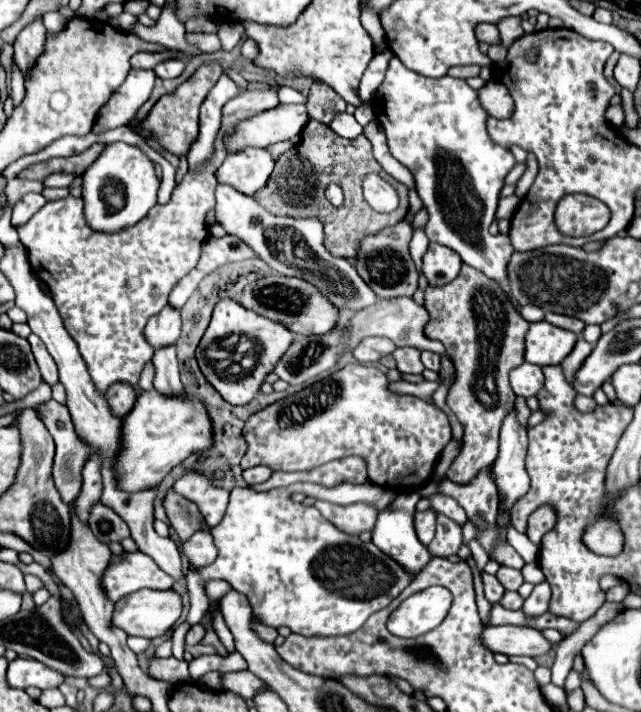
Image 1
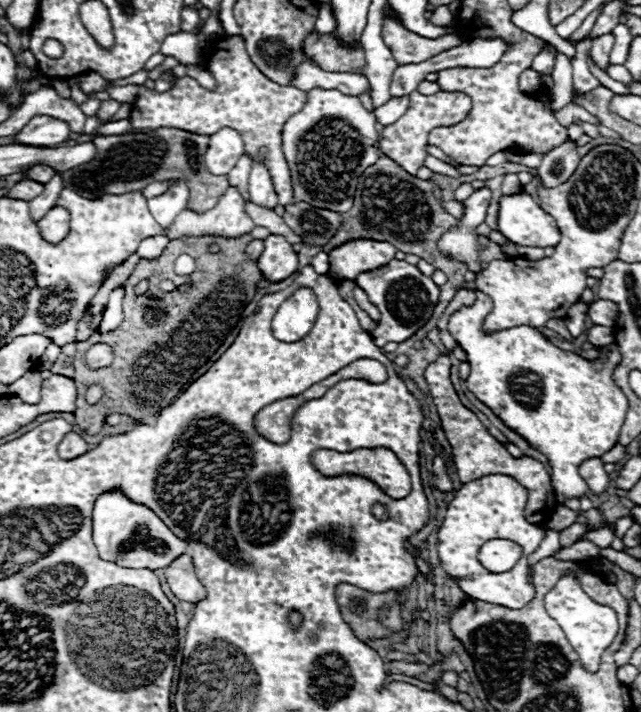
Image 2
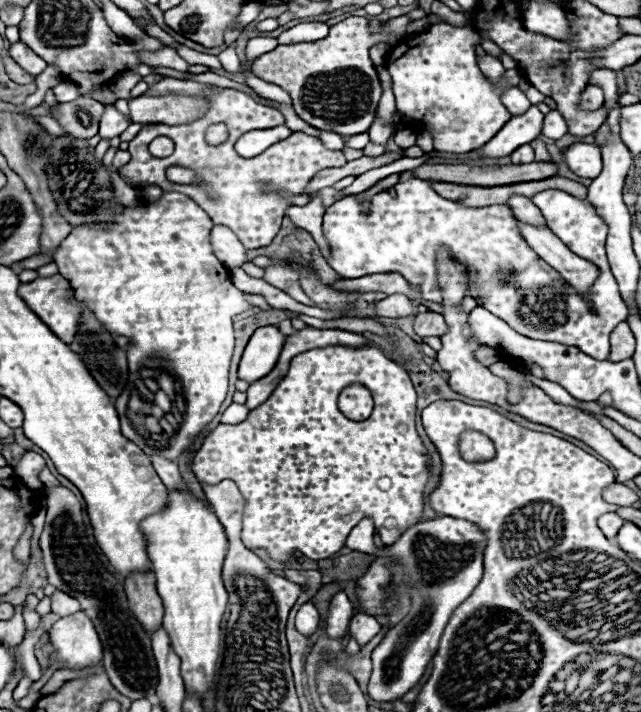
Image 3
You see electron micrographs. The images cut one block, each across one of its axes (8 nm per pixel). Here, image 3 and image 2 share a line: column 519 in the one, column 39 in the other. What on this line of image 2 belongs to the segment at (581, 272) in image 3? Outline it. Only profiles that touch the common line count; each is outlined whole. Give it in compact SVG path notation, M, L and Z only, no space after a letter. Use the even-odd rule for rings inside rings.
M54 206L40 222L40 232L46 240L50 242L58 242L62 238L66 238L66 232L68 232L68 224L70 218L68 218L68 210L62 208L62 206Z

